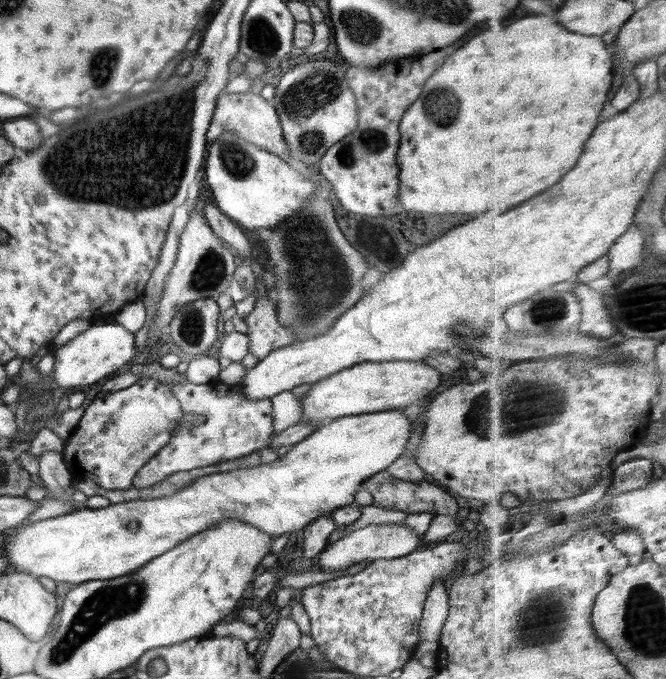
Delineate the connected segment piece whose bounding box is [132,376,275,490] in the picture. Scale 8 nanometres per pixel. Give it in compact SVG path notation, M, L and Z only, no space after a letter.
M186 376L184 377L185 379L180 383L168 382L168 387L180 401L180 408L184 413L202 414L206 422L192 429L188 426L181 427L168 445L160 448L158 454L134 475L132 488L136 490L151 487L174 473L210 466L220 460L234 460L255 450L270 447L270 442L275 436L272 401L269 398L248 399L242 391L244 388L239 385L228 385L220 380L194 384L186 380Z

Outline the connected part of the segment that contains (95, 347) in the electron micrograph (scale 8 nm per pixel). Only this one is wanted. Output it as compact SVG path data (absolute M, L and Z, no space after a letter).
M92 322L88 330L79 333L72 340L68 340L60 348L52 348L54 356L53 382L56 387L69 388L71 391L78 386L90 386L103 382L113 372L130 368L141 359L135 355L134 339L122 326L116 324L101 324Z

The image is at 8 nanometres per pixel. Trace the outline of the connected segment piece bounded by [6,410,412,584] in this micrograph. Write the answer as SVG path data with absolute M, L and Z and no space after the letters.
M400 410L338 417L328 425L317 428L310 437L292 445L286 455L278 457L272 463L201 476L170 496L110 503L96 509L74 509L57 517L39 520L8 536L8 562L16 567L16 572L24 572L36 578L47 576L55 582L80 584L131 574L152 558L172 550L186 538L220 524L223 518L238 518L242 522L248 522L250 526L256 526L260 532L274 539L286 532L302 530L312 520L320 516L331 516L336 508L352 504L354 494L367 478L386 470L404 454L412 435L408 417Z

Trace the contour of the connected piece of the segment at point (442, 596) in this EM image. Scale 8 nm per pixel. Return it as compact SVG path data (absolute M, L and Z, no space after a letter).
M444 580L434 582L428 590L423 606L422 621L418 634L420 642L439 642L441 630L448 616L448 592Z

